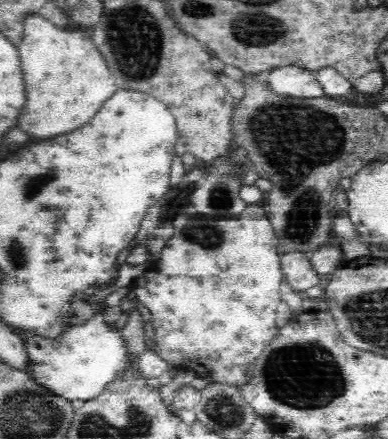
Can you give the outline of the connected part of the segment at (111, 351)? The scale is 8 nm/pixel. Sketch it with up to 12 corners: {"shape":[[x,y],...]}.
{"shape":[[98,308],[56,335],[26,331],[24,372],[69,402],[127,362]]}

